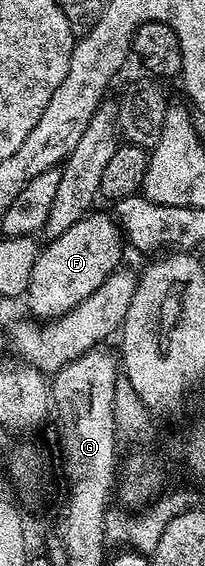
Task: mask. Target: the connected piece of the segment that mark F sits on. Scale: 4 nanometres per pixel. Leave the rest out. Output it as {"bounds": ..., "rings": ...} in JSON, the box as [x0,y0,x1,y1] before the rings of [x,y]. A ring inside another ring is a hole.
{"bounds":[26,214,126,321],"rings":[[[96,214],[85,215],[77,223],[70,225],[70,229],[62,233],[62,237],[39,248],[26,292],[29,316],[47,321],[65,315],[70,309],[86,301],[86,297],[90,297],[90,293],[94,293],[94,289],[98,289],[98,285],[102,285],[102,281],[106,281],[106,277],[110,277],[121,266],[120,258],[124,255],[126,240],[120,225],[111,214]]]}

